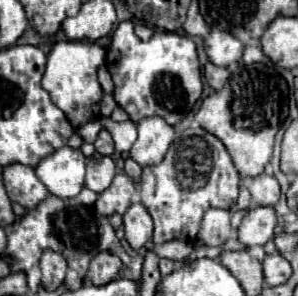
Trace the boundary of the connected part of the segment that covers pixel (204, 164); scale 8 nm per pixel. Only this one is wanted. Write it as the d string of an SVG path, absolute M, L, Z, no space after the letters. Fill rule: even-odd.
M203 127L181 129L165 159L159 165L143 167L141 175L139 195L155 223L153 243L163 245L173 239L193 243L207 209L235 207L239 195L239 179L239 171L235 169L229 151L215 135L207 133Z

